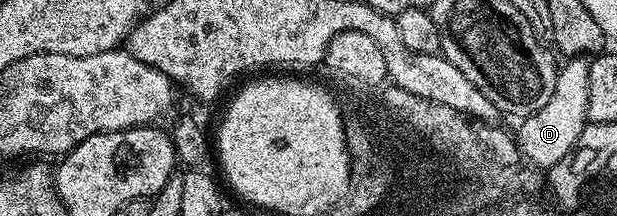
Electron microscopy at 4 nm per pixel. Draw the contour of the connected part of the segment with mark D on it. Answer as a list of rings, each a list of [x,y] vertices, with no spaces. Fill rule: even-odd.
[[[585,57],[567,59],[558,71],[556,90],[552,90],[552,98],[540,110],[536,110],[521,121],[516,129],[516,139],[523,157],[534,168],[547,170],[561,165],[562,161],[573,151],[580,134],[586,128],[588,106],[588,70],[589,61]]]

